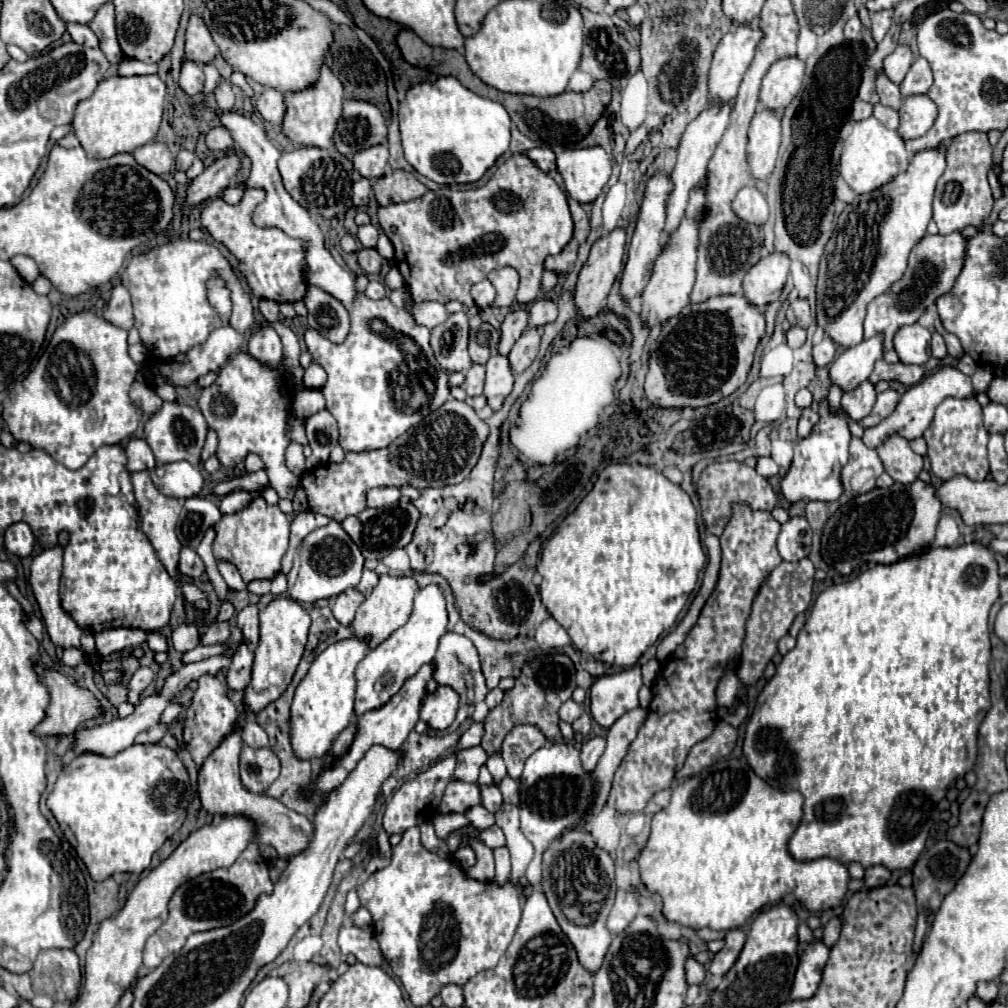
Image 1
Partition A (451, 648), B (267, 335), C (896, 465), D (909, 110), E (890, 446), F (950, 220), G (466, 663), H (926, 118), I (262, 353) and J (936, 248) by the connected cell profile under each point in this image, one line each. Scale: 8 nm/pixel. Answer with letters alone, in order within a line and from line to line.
A G
B I
C E
D H
F
J

